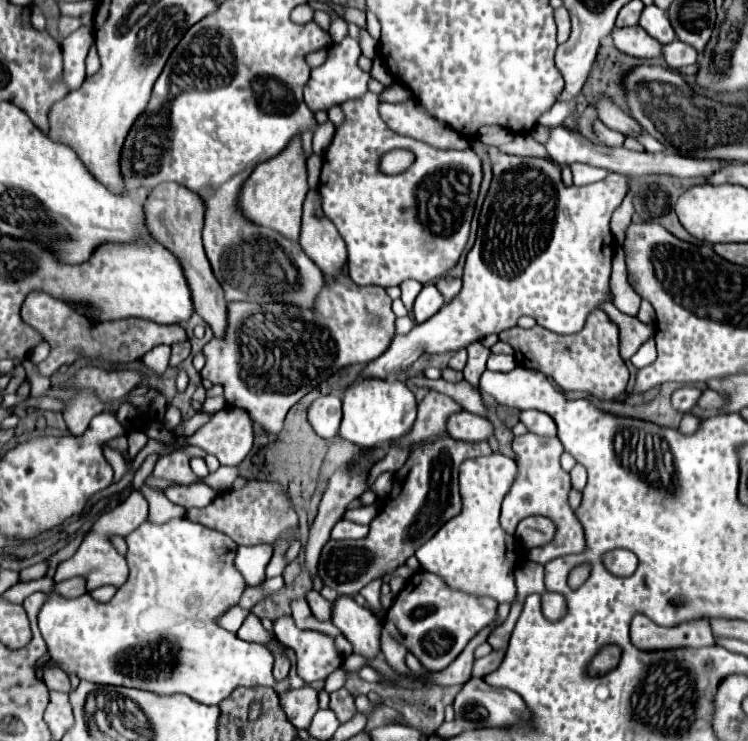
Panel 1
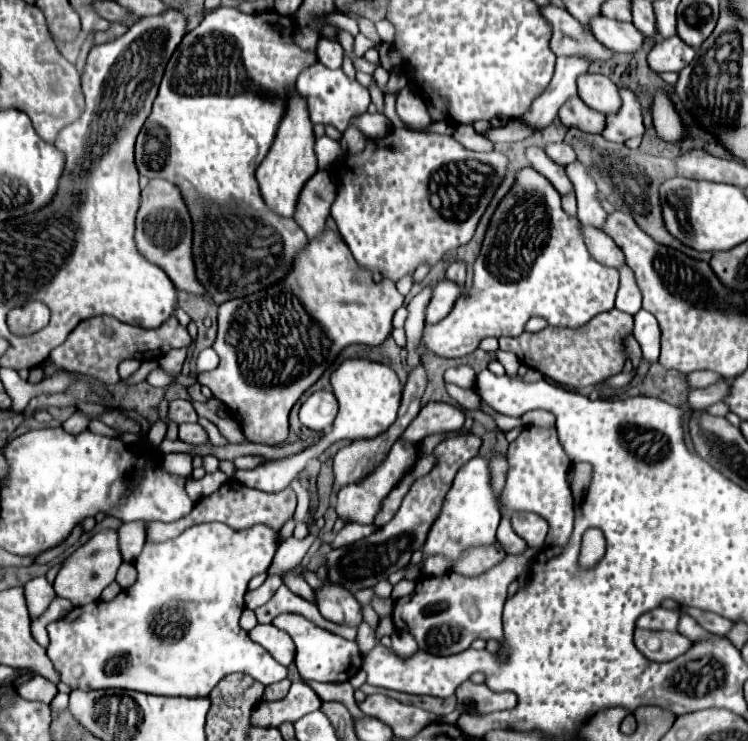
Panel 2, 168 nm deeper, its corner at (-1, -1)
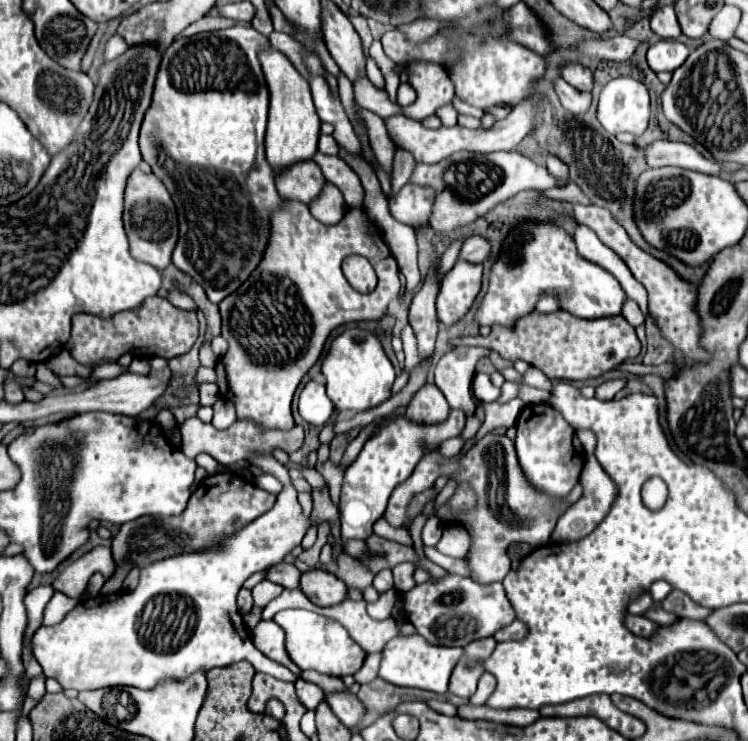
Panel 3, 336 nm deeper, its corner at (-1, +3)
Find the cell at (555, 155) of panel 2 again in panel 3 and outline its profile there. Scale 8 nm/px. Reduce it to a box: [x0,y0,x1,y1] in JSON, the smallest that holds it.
[546,155,568,181]

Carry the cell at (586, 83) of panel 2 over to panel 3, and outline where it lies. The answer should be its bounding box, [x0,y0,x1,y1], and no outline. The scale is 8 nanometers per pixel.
[562,63,594,91]

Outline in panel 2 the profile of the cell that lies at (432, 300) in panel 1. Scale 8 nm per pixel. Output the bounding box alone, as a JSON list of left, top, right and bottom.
[426,279,462,325]

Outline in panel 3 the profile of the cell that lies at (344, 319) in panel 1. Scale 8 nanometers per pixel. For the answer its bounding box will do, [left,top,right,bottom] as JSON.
[220,205,400,429]

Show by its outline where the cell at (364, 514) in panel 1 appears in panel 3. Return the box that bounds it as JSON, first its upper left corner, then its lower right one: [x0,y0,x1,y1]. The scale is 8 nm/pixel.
[438,437,464,457]

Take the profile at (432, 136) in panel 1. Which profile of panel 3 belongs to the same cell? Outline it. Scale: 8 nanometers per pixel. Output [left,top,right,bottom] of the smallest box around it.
[396,83,416,105]

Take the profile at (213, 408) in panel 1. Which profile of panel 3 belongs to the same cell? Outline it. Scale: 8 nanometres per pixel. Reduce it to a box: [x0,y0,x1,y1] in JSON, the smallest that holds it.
[32,453,310,689]

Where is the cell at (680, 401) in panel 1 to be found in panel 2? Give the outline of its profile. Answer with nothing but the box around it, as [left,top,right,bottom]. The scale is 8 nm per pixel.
[688,379,732,409]

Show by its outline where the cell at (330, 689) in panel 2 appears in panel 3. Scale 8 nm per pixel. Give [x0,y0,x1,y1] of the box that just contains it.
[252,621,300,678]

